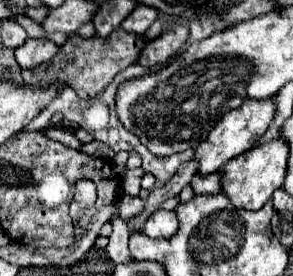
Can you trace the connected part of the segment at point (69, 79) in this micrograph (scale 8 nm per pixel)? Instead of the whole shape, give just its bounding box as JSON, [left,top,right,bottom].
[22,27,144,101]

